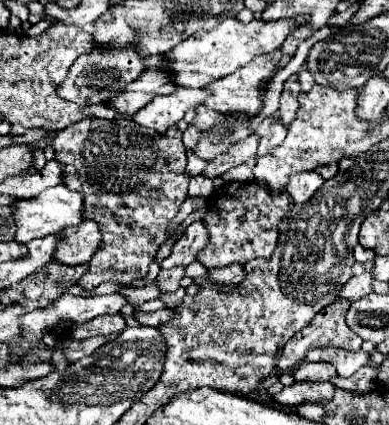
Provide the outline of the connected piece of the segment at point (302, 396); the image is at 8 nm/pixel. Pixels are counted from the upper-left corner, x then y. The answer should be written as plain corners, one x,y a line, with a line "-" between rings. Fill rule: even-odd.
299,381
289,387
285,387
281,393
275,393
275,401
283,407
295,407
303,401
319,401
319,399
331,399
335,393
335,387
329,381

